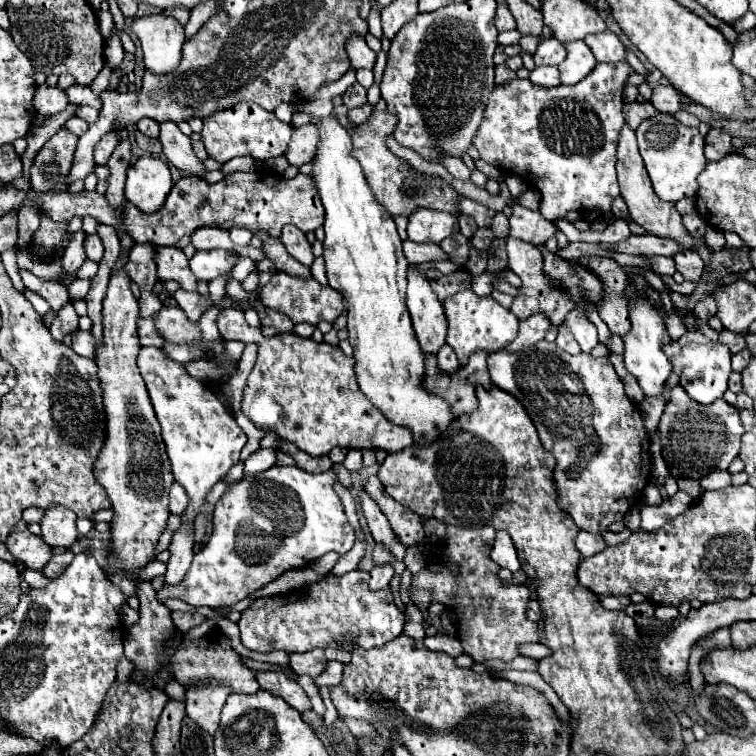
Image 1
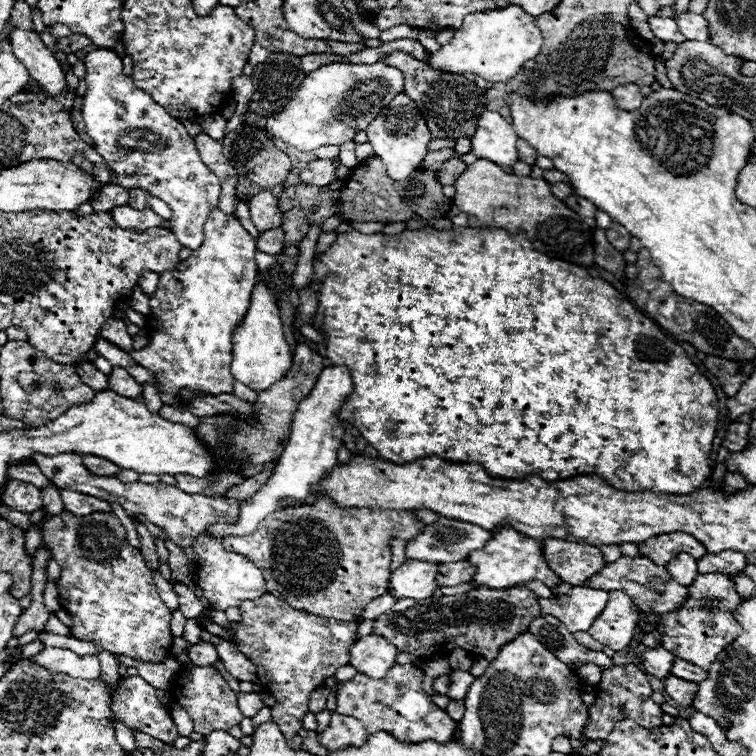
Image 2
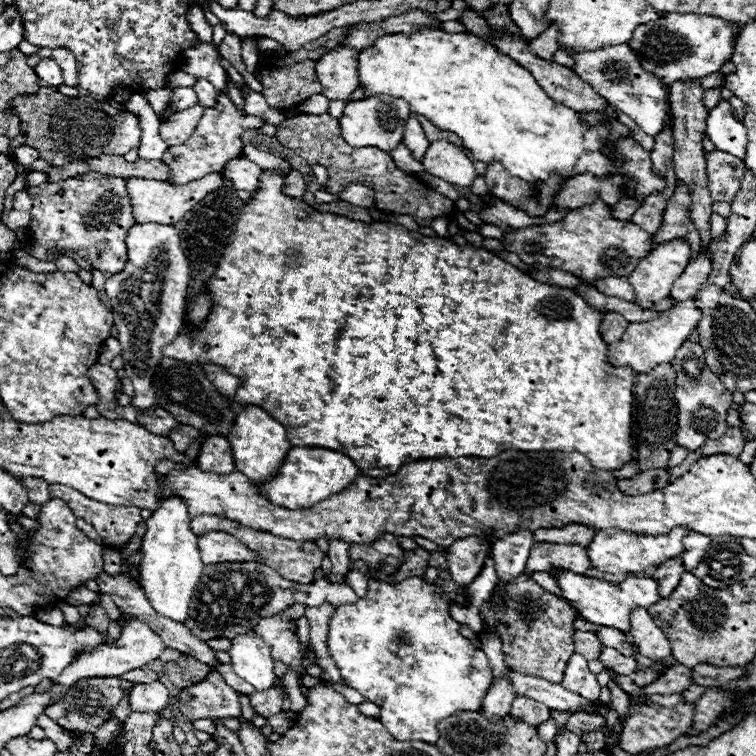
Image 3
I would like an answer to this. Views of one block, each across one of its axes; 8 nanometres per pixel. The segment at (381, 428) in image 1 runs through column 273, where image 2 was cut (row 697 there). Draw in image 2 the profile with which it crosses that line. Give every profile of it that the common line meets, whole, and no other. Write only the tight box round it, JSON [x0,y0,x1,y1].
[336,664,454,744]

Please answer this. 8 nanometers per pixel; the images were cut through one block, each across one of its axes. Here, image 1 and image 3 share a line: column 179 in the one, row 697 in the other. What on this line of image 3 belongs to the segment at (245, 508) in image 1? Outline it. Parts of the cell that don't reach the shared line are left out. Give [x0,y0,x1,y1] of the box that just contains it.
[562,654,600,700]

